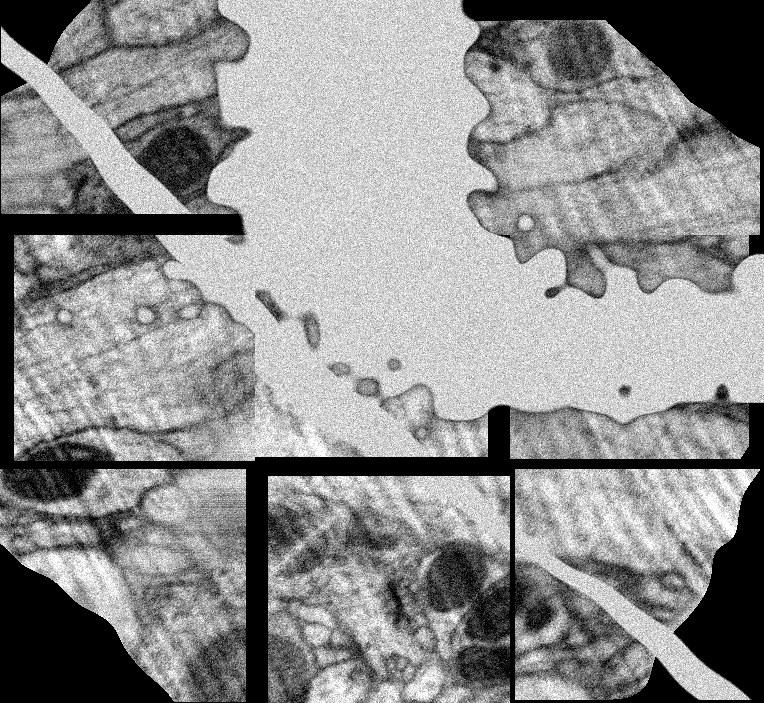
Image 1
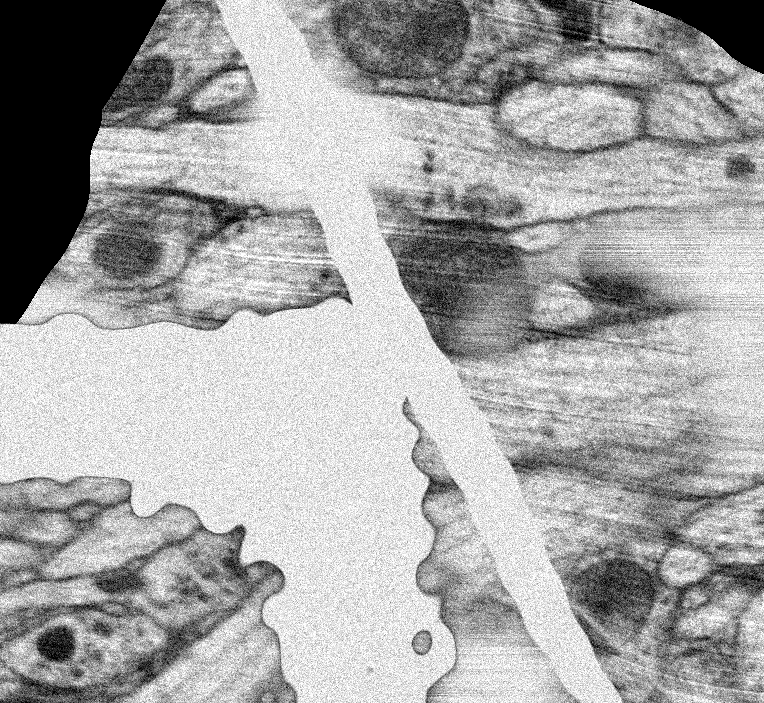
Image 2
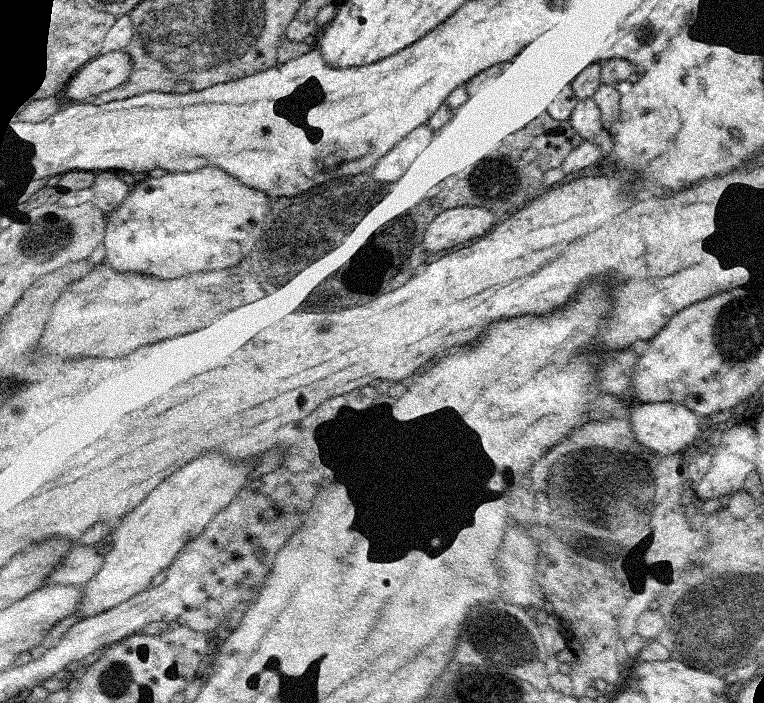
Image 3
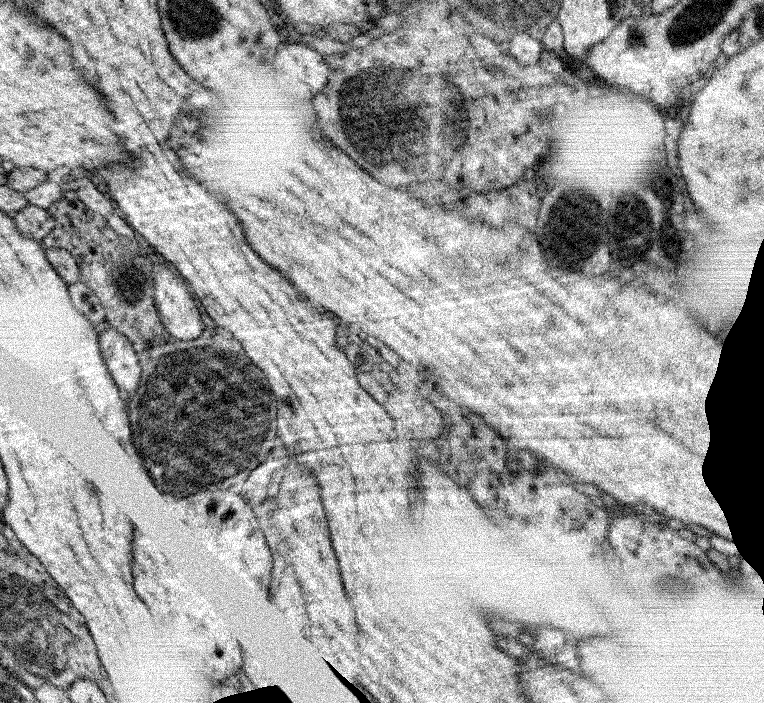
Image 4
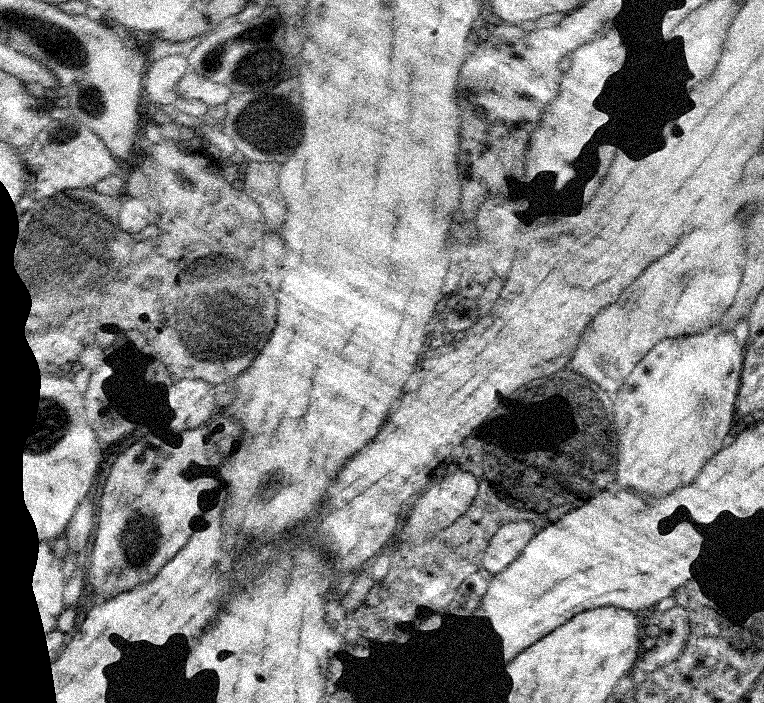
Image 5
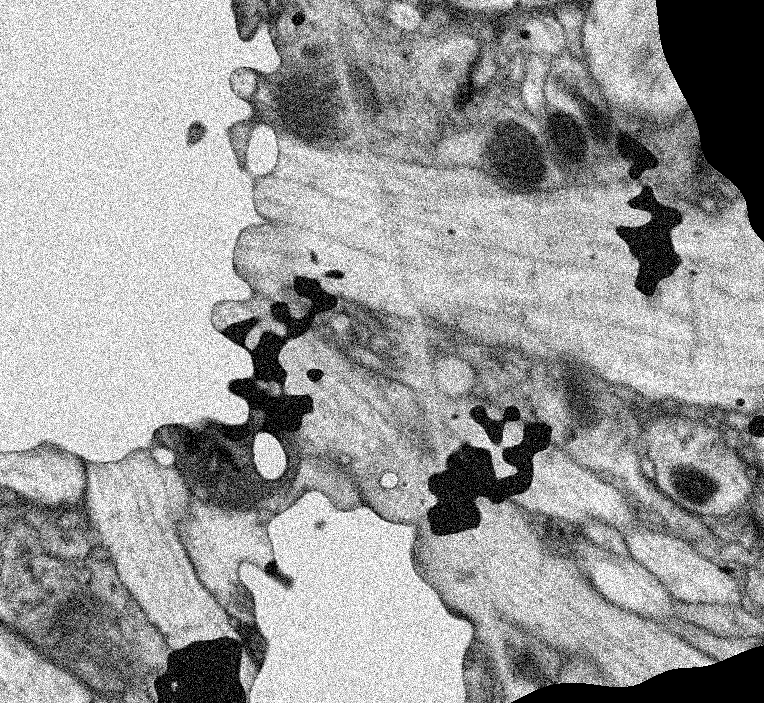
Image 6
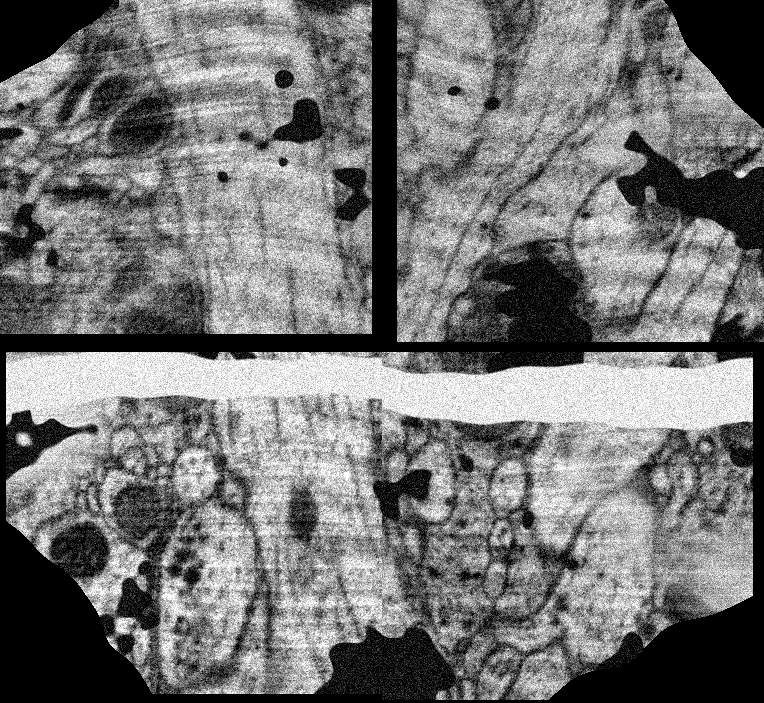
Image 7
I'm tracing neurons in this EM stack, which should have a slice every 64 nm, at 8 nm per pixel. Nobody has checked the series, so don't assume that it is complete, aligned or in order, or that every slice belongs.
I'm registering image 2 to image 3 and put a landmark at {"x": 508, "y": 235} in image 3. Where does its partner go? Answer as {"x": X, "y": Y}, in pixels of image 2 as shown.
{"x": 618, "y": 343}

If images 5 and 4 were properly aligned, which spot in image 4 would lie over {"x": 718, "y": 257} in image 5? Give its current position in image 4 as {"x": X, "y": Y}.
{"x": 320, "y": 642}

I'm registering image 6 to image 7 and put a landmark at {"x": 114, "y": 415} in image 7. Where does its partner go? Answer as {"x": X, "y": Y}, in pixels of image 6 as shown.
{"x": 313, "y": 34}

